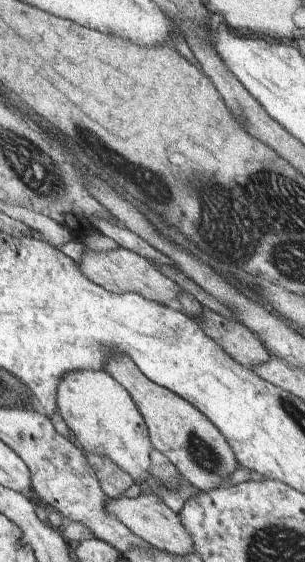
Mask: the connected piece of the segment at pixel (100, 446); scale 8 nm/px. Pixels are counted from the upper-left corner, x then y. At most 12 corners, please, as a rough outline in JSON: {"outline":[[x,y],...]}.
{"outline":[[66,374],[57,410],[81,451],[148,480],[153,446],[110,374]]}

